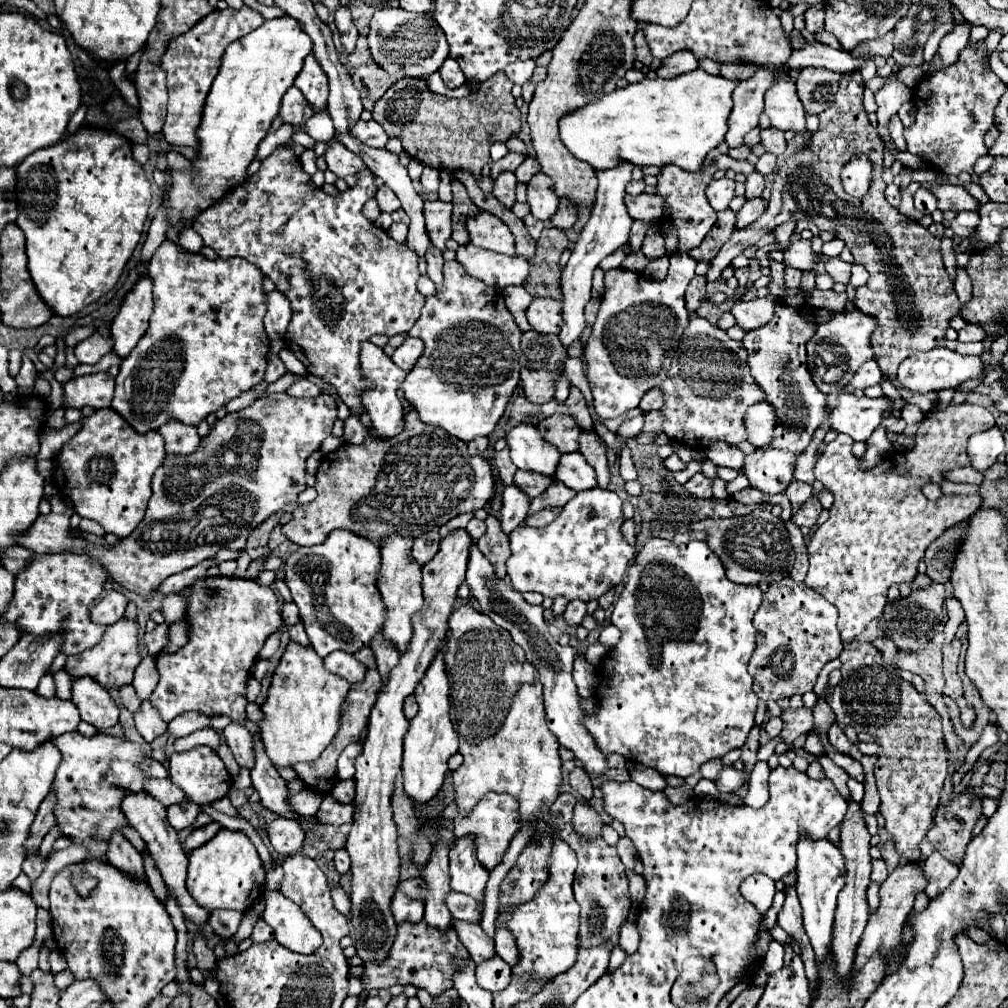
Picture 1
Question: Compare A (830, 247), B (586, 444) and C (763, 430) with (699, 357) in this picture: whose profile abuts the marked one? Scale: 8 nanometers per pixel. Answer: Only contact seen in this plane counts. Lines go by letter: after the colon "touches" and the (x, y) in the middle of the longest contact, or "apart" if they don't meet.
A: apart
B: apart
C: touches (744, 417)

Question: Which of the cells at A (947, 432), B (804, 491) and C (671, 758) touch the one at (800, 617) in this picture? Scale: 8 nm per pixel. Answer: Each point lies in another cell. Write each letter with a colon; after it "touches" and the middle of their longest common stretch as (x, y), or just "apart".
A: touches (828, 602)
B: apart
C: touches (754, 649)

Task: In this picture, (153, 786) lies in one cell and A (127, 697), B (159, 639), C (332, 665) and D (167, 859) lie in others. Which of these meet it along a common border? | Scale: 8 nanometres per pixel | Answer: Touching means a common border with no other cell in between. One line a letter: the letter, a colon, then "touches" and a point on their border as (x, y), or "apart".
A: apart
B: apart
C: apart
D: touches (154, 797)

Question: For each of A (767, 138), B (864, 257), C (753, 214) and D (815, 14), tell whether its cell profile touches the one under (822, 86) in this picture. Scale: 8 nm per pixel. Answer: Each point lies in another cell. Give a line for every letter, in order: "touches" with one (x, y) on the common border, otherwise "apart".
A: apart
B: touches (834, 96)
C: apart
D: apart

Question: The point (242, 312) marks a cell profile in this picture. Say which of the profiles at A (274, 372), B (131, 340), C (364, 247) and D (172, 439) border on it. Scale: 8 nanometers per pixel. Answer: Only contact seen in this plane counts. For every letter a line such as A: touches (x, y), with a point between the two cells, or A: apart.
A: touches (266, 366)
B: touches (150, 315)
C: touches (246, 260)
D: touches (177, 421)

